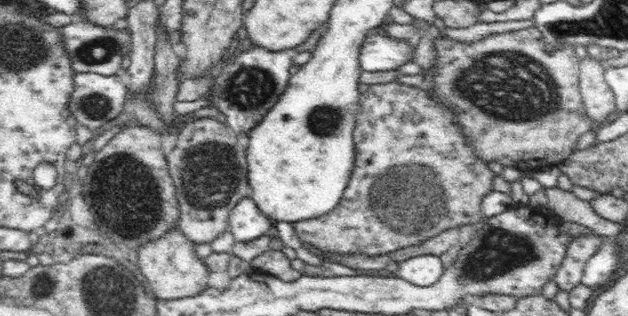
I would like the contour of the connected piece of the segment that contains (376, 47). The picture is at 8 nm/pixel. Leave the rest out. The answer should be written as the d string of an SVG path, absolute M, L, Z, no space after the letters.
M372 34L360 50L360 65L365 72L397 69L413 60L415 49L417 46L402 38Z

